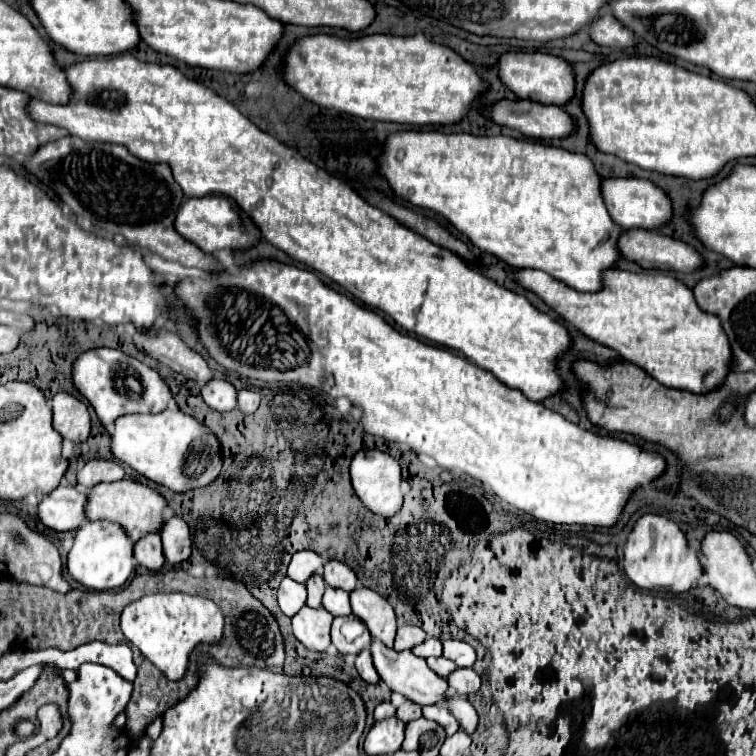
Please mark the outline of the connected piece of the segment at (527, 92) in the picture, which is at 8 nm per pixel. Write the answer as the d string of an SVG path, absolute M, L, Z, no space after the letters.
M505 53L499 61L499 77L503 83L521 99L545 103L545 105L567 105L575 95L575 69L569 61L549 53Z

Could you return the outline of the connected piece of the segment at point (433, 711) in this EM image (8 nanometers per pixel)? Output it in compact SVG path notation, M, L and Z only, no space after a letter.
M425 705L423 707L423 717L437 721L447 735L453 735L459 731L459 721L453 717L453 713L447 709L447 705Z

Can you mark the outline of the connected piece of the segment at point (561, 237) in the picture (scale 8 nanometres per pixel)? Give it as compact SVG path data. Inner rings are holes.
M405 131L405 133L395 133L395 135L391 135L387 139L385 153L381 155L379 173L389 181L391 189L395 191L397 197L401 197L401 199L405 199L405 201L409 201L409 203L413 203L417 207L431 209L431 211L443 215L457 231L465 233L475 247L501 257L503 261L507 261L513 267L519 267L519 269L541 269L541 271L549 273L551 277L567 283L569 287L573 287L577 291L587 291L587 293L601 291L603 289L603 271L615 267L615 263L619 259L623 259L623 253L619 249L619 237L621 237L621 233L625 233L625 229L611 221L611 215L609 215L609 211L605 207L603 193L601 193L601 175L597 173L595 163L583 153L571 153L571 151L561 149L561 147L521 141L521 139L513 139L513 137L505 137L505 135L475 137L475 135L467 135L467 133L445 135L445 133L439 133L439 131L425 131L425 133Z

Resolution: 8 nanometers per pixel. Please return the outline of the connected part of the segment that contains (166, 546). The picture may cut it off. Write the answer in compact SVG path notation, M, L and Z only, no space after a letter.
M179 517L167 519L161 529L161 539L165 559L171 565L179 565L191 557L191 531L183 519Z

